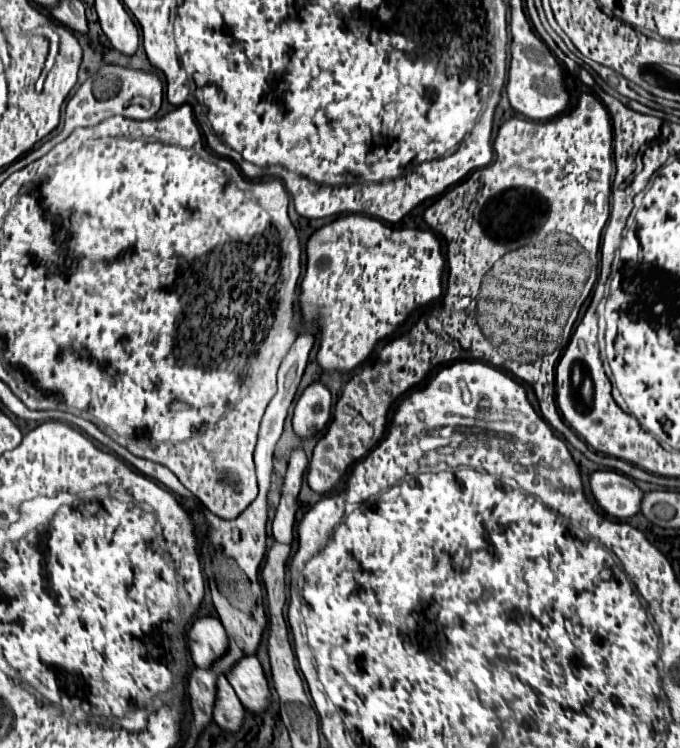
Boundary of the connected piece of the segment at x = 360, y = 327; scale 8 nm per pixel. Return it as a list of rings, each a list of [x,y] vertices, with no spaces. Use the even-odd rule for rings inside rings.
[[[348,214],[316,230],[308,240],[306,252],[308,264],[302,278],[300,306],[304,320],[320,322],[322,340],[318,364],[324,370],[350,372],[364,362],[372,354],[374,344],[390,336],[414,308],[428,304],[442,294],[444,256],[440,240],[428,230],[392,230],[370,216]]]

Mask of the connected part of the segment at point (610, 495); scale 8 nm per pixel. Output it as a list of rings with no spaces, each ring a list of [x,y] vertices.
[[[596,470],[588,482],[592,498],[608,516],[624,520],[638,512],[642,490],[628,476],[614,470]]]

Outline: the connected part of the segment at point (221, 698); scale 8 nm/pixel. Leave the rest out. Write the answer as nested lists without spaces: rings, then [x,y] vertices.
[[[224,674],[218,676],[216,686],[218,686],[218,692],[214,702],[214,722],[228,732],[236,732],[244,720],[244,706],[238,700],[236,692],[232,690]]]

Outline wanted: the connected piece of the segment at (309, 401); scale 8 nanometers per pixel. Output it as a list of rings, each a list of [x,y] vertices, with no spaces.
[[[312,382],[298,398],[294,406],[294,432],[300,438],[308,438],[326,428],[332,414],[332,396],[322,382]]]

